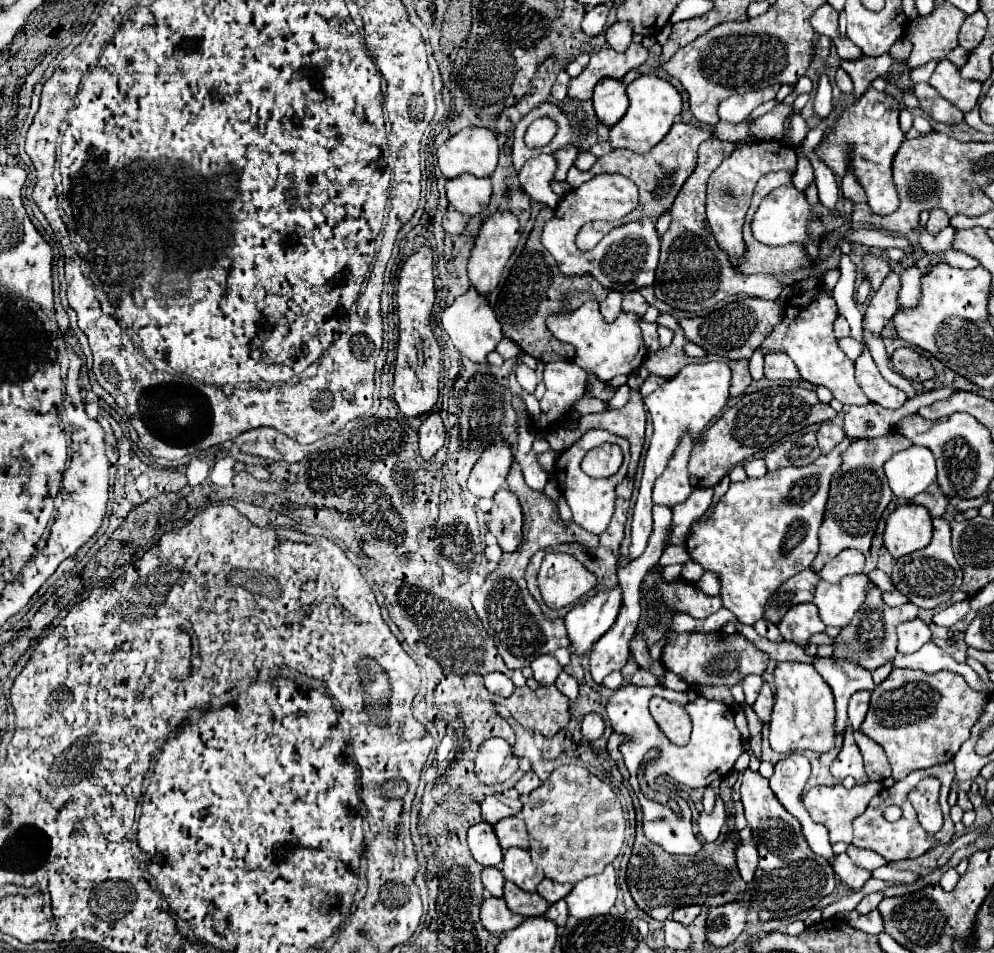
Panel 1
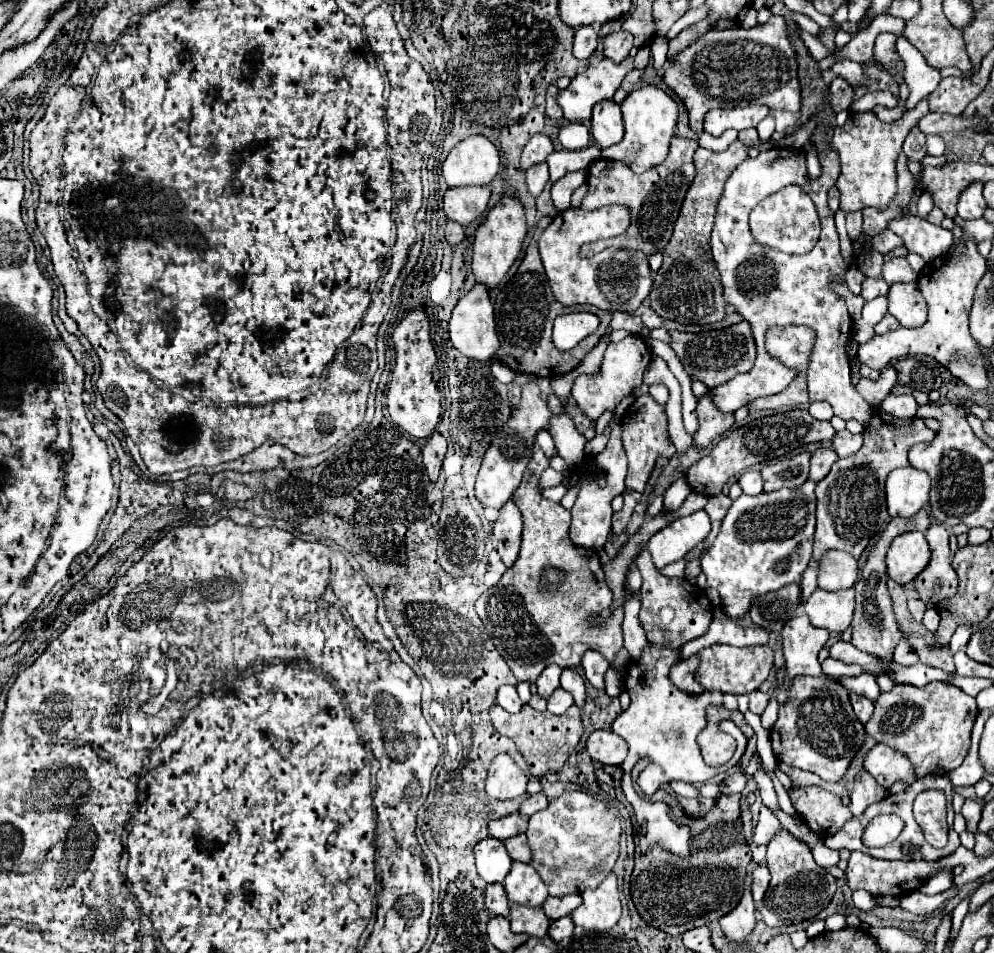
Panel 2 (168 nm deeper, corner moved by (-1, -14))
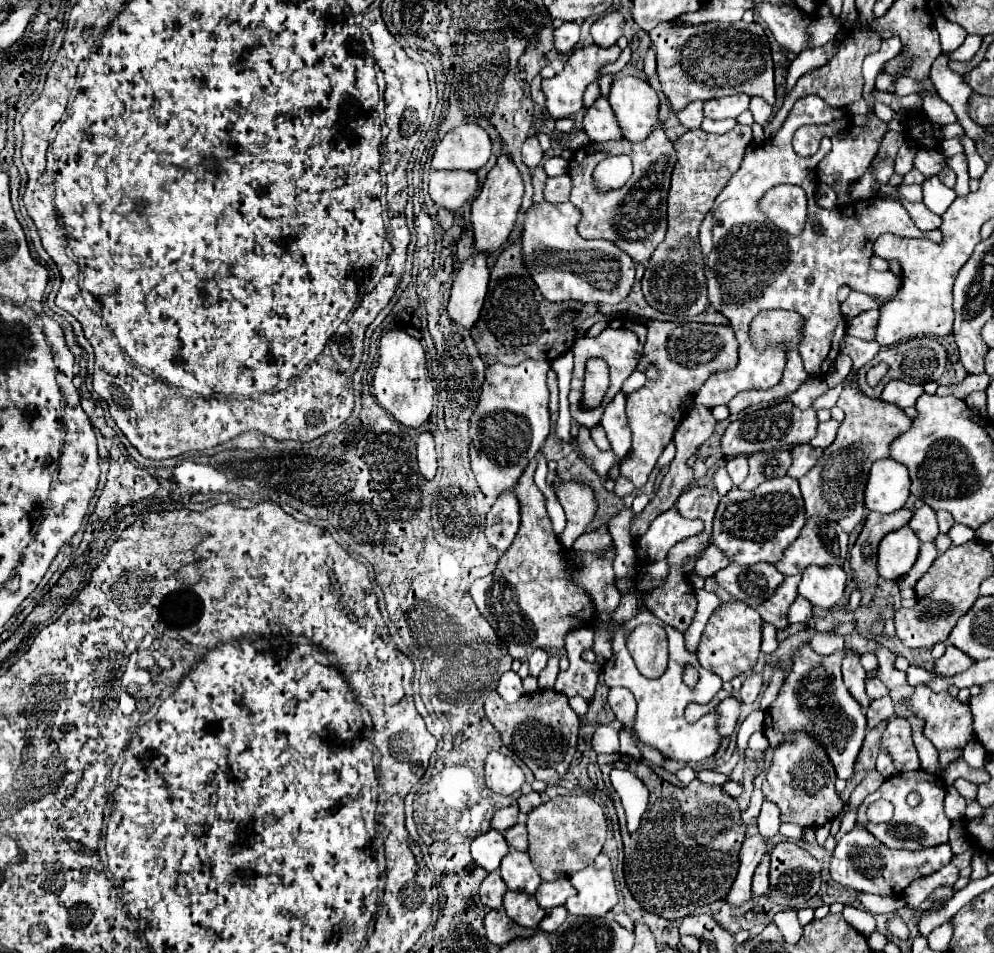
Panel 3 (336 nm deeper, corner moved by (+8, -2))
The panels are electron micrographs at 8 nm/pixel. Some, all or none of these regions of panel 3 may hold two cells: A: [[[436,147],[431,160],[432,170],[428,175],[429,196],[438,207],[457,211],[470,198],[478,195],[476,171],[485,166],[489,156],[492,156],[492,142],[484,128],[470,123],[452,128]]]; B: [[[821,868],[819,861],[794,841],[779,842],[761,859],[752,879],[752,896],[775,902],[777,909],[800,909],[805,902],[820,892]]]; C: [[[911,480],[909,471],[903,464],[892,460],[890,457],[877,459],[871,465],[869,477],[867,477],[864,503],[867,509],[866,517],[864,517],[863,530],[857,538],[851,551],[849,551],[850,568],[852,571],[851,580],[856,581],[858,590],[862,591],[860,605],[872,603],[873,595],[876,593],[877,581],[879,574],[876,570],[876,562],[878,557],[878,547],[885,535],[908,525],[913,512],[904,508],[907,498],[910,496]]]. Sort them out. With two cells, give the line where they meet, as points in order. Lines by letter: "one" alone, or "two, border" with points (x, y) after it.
A: two, border (432, 169), (465, 169), (475, 172)
B: two, border (769, 854), (769, 889), (767, 897)
C: two, border (903, 508), (900, 507), (889, 513), (867, 511)

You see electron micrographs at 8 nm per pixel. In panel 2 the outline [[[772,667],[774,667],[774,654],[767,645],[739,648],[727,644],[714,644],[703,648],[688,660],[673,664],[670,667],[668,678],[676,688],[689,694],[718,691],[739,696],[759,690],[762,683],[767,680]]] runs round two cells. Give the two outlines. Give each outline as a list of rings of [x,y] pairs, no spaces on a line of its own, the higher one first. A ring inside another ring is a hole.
[[[714,644],[703,648],[697,654],[699,664],[695,669],[694,678],[703,691],[718,691],[720,693],[750,694],[759,690],[774,667],[774,654],[767,645],[756,645],[739,648],[727,644]]]
[[[697,655],[691,656],[688,660],[681,660],[670,667],[668,678],[670,682],[679,690],[688,692],[689,694],[703,693],[702,686],[698,685],[694,678],[695,669],[699,664]]]

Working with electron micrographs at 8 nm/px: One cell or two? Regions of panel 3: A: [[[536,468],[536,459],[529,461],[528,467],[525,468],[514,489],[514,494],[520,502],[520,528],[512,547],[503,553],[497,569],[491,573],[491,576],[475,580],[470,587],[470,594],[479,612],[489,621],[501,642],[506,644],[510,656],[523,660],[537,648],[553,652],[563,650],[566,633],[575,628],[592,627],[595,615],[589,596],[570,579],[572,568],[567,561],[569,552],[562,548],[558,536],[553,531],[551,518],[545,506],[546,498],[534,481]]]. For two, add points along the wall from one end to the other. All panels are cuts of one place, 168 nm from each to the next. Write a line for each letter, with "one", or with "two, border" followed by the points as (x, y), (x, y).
A: one

